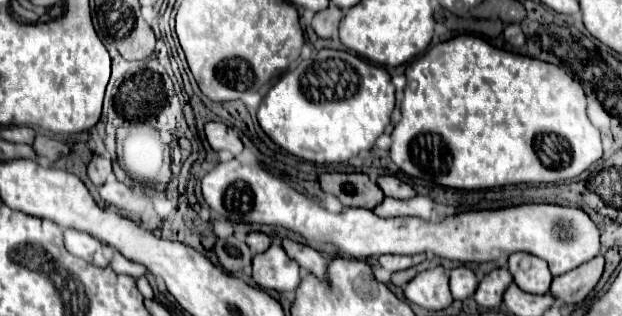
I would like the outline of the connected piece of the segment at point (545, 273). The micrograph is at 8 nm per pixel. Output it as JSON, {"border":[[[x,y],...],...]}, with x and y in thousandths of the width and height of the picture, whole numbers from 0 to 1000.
{"border":[[[826,801],[817,820],[817,851],[826,877],[826,896],[846,921],[846,927],[862,927],[875,934],[884,915],[884,851],[881,832],[871,826],[868,813],[849,807],[849,801]]]}

